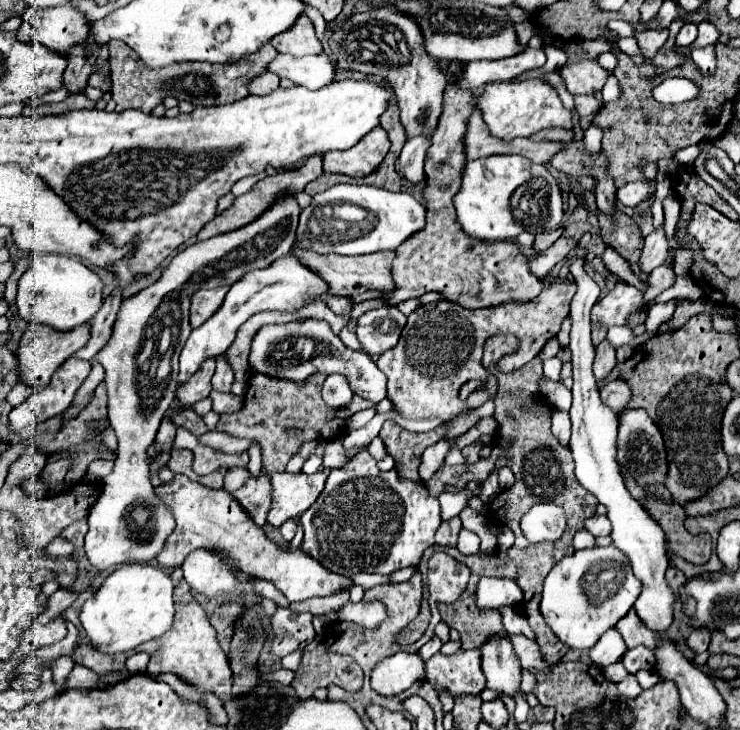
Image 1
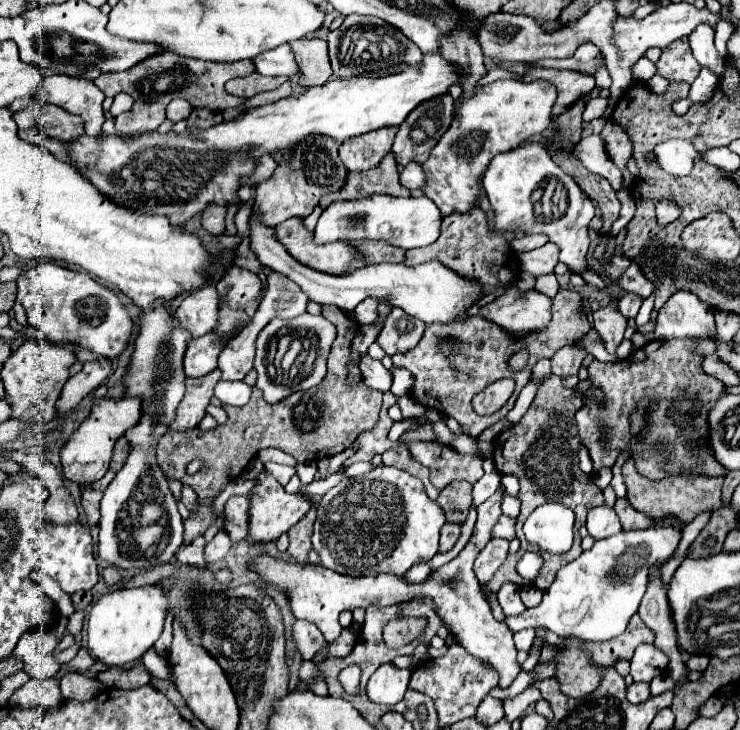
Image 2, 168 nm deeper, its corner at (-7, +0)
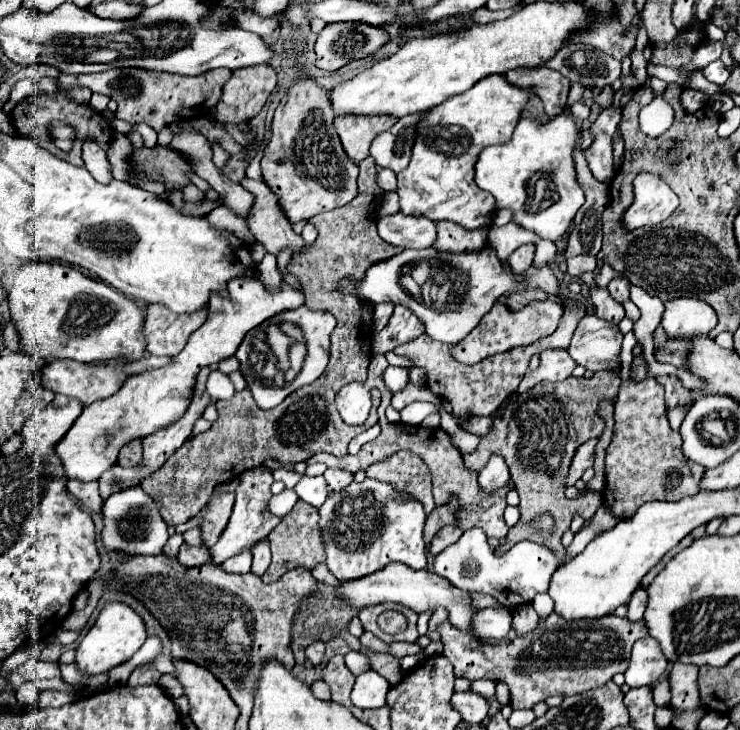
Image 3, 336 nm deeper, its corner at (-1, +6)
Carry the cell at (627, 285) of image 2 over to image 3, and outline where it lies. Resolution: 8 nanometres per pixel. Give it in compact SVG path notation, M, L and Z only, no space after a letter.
M615 277L615 279L607 285L607 289L609 289L609 293L613 295L613 299L615 299L615 301L623 303L623 301L627 301L627 299L629 299L631 283L629 283L625 277Z

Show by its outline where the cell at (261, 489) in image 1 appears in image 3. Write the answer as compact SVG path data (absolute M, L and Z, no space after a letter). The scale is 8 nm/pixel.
M225 493L219 499L215 499L211 503L211 507L205 513L205 519L201 523L201 531L203 531L203 541L207 547L213 547L217 543L217 539L221 537L221 533L225 531L231 511L233 511L233 501L235 495L233 493Z

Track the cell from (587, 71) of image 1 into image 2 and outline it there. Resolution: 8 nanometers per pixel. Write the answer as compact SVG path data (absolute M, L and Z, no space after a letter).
M529 67L523 75L523 83L531 83L535 79L549 81L557 87L557 101L553 107L553 119L565 113L577 99L589 95L595 89L595 79L589 75L581 75L577 71L557 71L557 69L541 69L541 67Z

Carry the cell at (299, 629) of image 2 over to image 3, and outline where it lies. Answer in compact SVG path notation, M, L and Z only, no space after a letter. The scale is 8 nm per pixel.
M313 641L307 649L305 649L305 653L307 653L307 659L313 663L313 665L321 665L321 663L325 663L325 643L323 641Z

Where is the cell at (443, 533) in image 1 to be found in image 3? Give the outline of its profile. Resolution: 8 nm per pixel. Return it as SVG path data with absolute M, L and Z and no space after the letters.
M445 525L443 529L439 529L431 541L431 547L429 547L429 553L431 555L437 555L441 553L445 547L449 547L451 543L455 543L459 537L463 535L463 531L455 525Z

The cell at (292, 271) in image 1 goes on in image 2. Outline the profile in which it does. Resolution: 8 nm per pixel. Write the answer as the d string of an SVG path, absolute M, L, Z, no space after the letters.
M207 333L199 339L191 339L183 357L183 371L187 377L201 377L217 369L217 357L227 345L217 333Z

